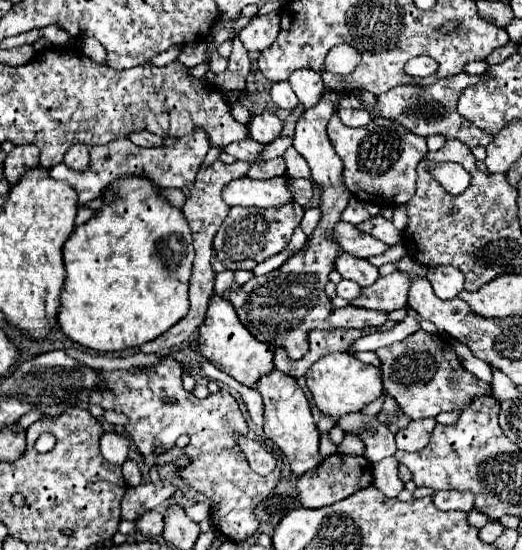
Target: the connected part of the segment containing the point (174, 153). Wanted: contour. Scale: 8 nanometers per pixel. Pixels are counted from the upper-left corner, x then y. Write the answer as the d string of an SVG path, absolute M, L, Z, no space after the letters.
M201 127L183 137L165 137L163 147L145 149L145 147L137 147L135 143L131 143L129 137L121 137L121 139L109 141L107 145L91 147L89 149L91 163L89 163L87 171L73 171L65 165L55 165L49 169L49 175L53 179L63 179L69 185L73 185L73 189L79 195L79 205L85 205L87 201L101 197L105 187L123 175L141 175L141 177L151 179L155 185L183 189L195 181L195 175L207 155L209 147L211 147L209 137L205 135L205 131L201 131Z

